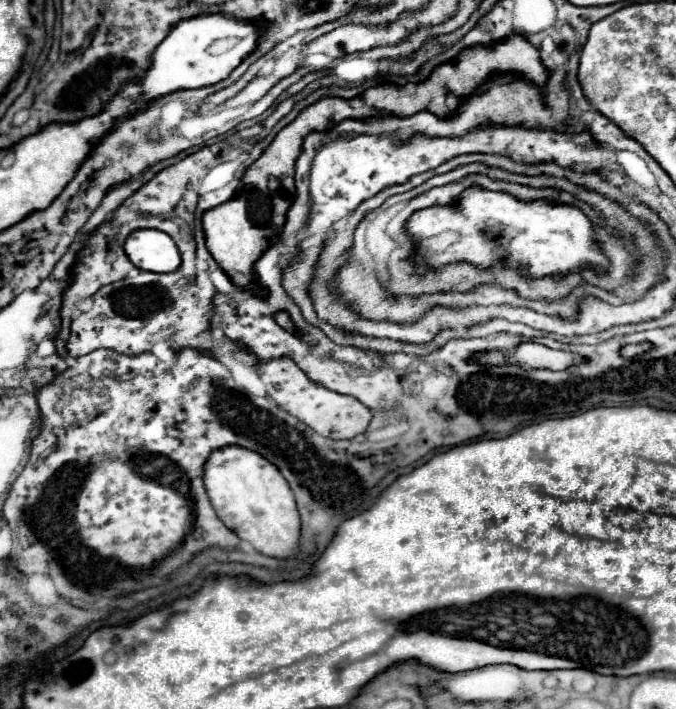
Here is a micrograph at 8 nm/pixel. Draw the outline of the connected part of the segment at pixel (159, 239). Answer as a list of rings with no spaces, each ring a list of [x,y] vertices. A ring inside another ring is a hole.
[[[157,229],[133,231],[127,237],[123,249],[129,261],[143,271],[169,273],[175,271],[181,263],[181,255],[175,241],[167,233]]]

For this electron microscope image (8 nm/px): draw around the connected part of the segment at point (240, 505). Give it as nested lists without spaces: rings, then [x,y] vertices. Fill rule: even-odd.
[[[223,447],[209,457],[203,481],[219,519],[235,531],[239,539],[251,543],[261,555],[275,559],[293,559],[299,553],[301,519],[293,491],[267,459],[243,447]]]

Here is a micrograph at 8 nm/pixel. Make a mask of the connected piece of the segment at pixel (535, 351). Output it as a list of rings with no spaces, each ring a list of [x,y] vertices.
[[[521,343],[509,361],[515,365],[525,365],[529,369],[543,367],[543,369],[561,371],[561,369],[567,369],[571,363],[583,361],[583,357],[573,355],[573,353],[565,353],[565,351],[553,351],[553,349],[539,345],[539,343]]]

